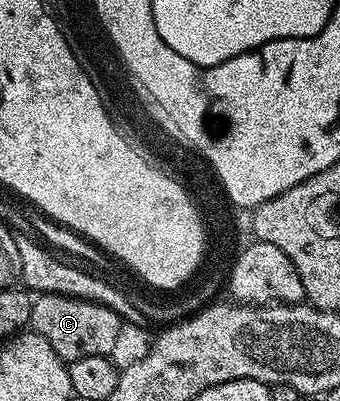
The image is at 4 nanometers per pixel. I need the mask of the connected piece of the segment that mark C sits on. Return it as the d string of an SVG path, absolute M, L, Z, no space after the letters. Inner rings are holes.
M40 293L31 303L30 328L41 335L41 339L45 339L45 343L49 343L53 351L57 351L62 361L68 363L77 359L89 359L89 355L110 357L114 339L123 324L123 318L109 307L69 295Z

